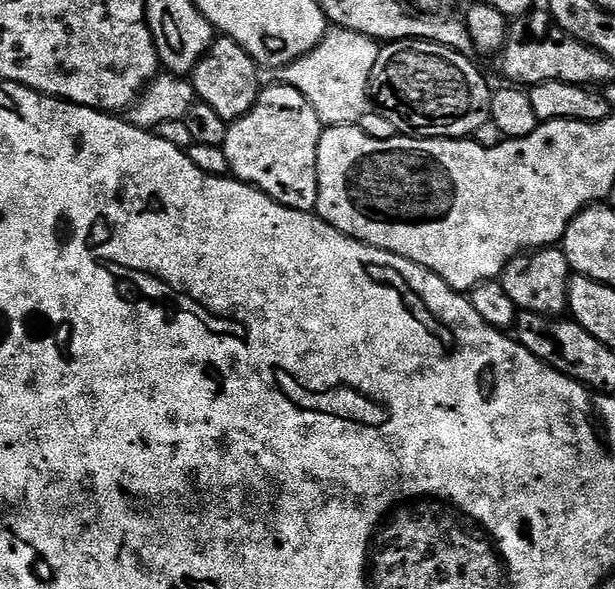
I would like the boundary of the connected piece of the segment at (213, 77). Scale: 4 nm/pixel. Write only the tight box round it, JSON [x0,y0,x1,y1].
[192,35,260,123]

